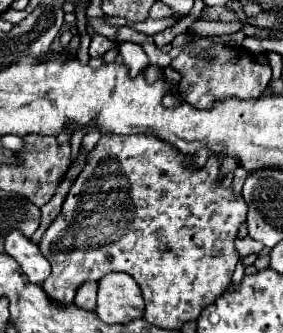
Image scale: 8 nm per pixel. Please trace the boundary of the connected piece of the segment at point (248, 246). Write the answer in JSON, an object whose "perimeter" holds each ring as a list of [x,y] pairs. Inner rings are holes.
{"perimeter":[[[245,237],[245,239],[235,239],[235,247],[239,251],[239,257],[247,257],[251,253],[261,253],[263,245],[251,237]]]}

